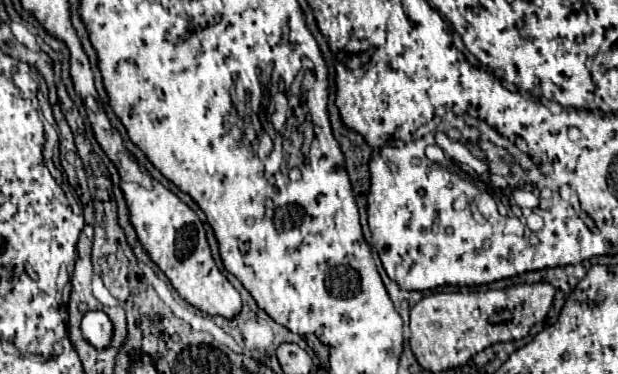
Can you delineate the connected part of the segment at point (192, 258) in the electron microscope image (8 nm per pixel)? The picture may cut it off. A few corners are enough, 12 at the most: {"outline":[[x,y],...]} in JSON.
{"outline":[[122,183],[130,221],[178,295],[238,315],[204,225],[168,187]]}

